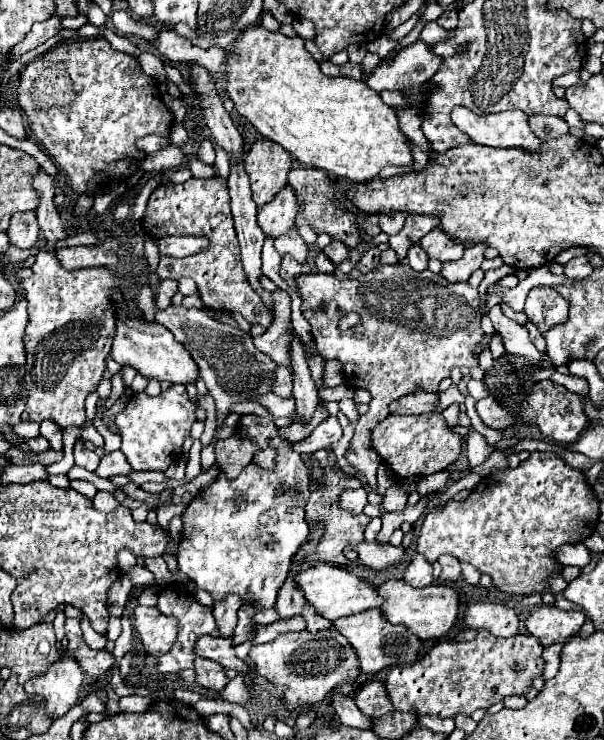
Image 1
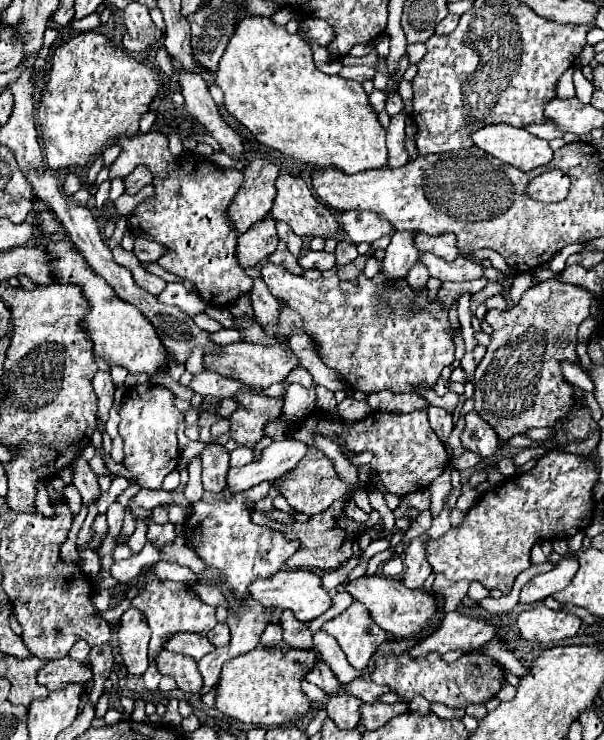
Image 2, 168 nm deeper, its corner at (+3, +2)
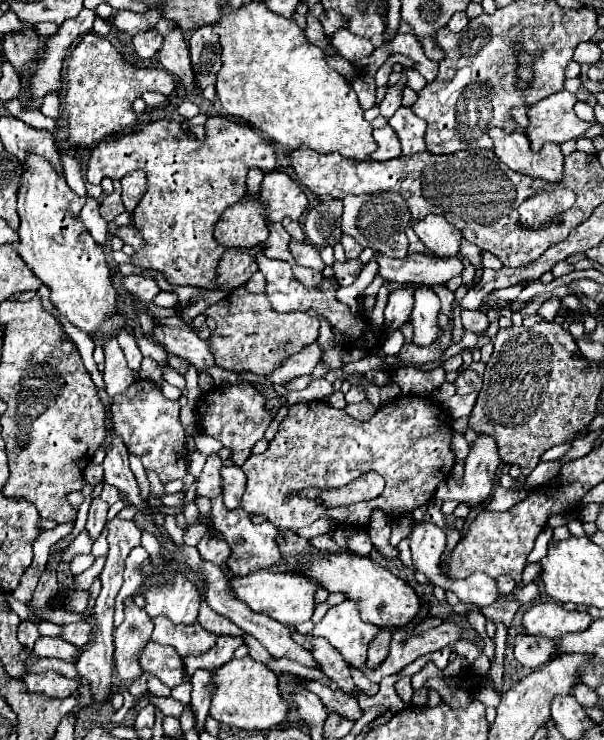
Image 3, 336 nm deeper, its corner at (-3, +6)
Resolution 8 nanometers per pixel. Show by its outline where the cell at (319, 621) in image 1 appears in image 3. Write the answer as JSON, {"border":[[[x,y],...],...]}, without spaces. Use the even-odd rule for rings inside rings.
{"border":[[[350,667],[350,675],[352,675],[352,679],[354,679],[356,687],[358,687],[364,695],[374,695],[374,693],[378,693],[378,683],[372,683],[372,681],[364,675],[364,671],[362,671],[362,669]]]}

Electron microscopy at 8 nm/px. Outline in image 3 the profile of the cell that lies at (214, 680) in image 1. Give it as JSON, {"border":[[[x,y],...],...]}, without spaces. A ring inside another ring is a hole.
{"border":[[[150,641],[140,653],[140,665],[144,671],[156,675],[170,689],[184,681],[190,681],[186,677],[182,657],[170,645],[158,645],[158,643]]]}

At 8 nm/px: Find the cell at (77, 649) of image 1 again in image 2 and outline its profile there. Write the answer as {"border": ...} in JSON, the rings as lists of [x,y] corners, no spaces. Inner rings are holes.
{"border":[[[62,657],[62,659],[46,663],[38,671],[36,679],[38,679],[40,685],[46,685],[50,691],[58,691],[58,689],[64,689],[70,683],[90,681],[92,671],[84,663],[78,663],[78,661],[70,659],[70,657]]]}

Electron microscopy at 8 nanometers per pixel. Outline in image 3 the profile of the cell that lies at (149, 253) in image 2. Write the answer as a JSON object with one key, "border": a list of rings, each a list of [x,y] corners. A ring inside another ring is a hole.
{"border":[[[108,223],[108,231],[110,231],[110,235],[118,235],[120,239],[124,239],[124,243],[132,245],[134,251],[140,251],[146,245],[146,241],[142,239],[142,235],[138,233],[138,229],[134,225],[116,227],[116,223]]]}

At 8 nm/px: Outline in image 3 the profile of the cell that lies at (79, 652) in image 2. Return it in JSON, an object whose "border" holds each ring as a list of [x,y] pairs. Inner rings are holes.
{"border":[[[40,636],[32,649],[38,657],[58,657],[70,663],[76,663],[82,655],[82,649],[76,649],[74,645],[59,637]]]}

